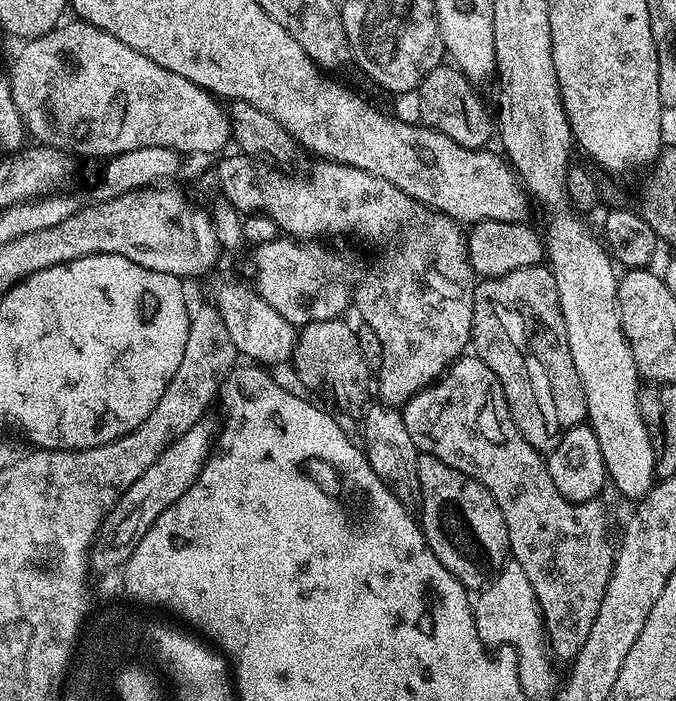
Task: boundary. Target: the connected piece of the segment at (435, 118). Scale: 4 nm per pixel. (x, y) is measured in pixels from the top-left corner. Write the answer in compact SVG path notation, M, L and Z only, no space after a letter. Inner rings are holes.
M441 66L430 70L422 78L416 96L416 108L420 111L419 119L423 121L427 127L438 130L442 134L446 134L446 138L454 138L454 142L458 142L467 148L483 148L489 142L488 139L493 139L494 136L494 120L488 117L488 112L484 109L480 102L479 96L474 92L474 86L471 81L463 76L454 66Z

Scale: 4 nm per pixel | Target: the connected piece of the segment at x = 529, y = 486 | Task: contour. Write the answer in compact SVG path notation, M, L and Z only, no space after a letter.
M465 354L453 364L449 364L448 371L435 384L429 384L416 396L408 399L408 403L403 405L402 415L407 433L410 434L410 438L414 438L414 446L417 452L425 452L442 462L446 462L446 466L454 466L454 470L462 470L462 474L474 478L483 488L490 490L494 502L498 502L498 510L502 510L502 518L506 518L511 559L516 560L518 566L522 566L522 574L526 574L526 578L530 578L530 586L534 586L534 594L538 598L538 606L540 607L540 618L544 621L544 631L550 641L551 651L557 657L560 655L574 658L578 654L578 650L582 650L582 642L586 642L586 634L590 634L590 626L594 626L594 618L598 618L600 603L608 585L608 577L612 575L614 550L612 546L608 546L608 516L604 513L603 506L600 505L601 501L595 499L588 500L584 504L575 504L566 498L562 498L562 494L558 494L558 490L548 473L545 457L532 448L530 442L526 442L526 438L522 438L522 434L516 428L516 423L512 421L504 391L494 374L494 370L490 370L490 366L486 366L486 362L482 362L474 354Z

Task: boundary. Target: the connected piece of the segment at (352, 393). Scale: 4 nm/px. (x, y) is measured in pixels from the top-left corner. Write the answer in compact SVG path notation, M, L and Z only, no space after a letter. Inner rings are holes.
M347 319L323 320L322 322L310 322L299 329L296 338L296 350L294 353L294 365L300 372L313 372L321 376L332 387L332 392L337 404L348 416L363 417L370 401L374 396L374 376L366 366L366 358L362 358L362 346L358 346L356 328L347 324Z

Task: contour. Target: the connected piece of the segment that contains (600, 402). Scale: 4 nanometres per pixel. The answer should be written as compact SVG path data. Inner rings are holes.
M560 216L548 228L548 236L543 237L546 249L546 264L552 269L554 282L558 286L558 298L562 318L566 322L566 338L570 342L570 358L574 358L574 370L578 370L578 378L582 382L582 390L586 394L586 423L594 430L598 438L598 447L602 449L604 469L608 472L608 480L624 496L629 496L632 502L638 502L652 489L656 471L658 454L654 449L648 428L640 418L637 400L642 387L642 377L636 369L622 330L620 315L616 312L616 285L618 272L614 261L606 251L605 245L588 233L581 217Z

